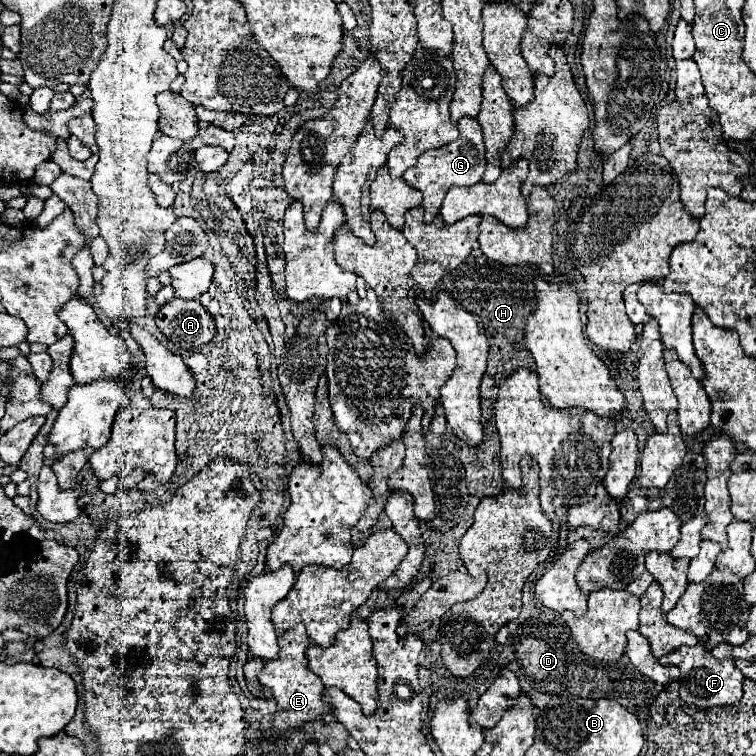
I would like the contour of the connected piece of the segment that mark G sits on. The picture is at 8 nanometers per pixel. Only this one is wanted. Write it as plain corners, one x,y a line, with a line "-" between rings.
462,118
458,122
458,130
460,130
460,138
450,142
448,146
444,148
438,148
438,150
432,150
432,152
424,152
416,166
408,168
404,172
404,180
420,190
424,194
424,200
422,200
422,208
424,208
424,220
426,224
430,224
438,212
440,212
440,204
446,196
446,192
452,188
452,186
474,186
476,182
482,180
482,174
484,174
484,168
486,168
486,158
484,158
484,142
482,142
482,130
480,130
480,124
476,118

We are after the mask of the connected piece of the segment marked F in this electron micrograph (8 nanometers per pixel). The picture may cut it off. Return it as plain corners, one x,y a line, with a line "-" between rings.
700,642
698,646
686,646
678,648
676,652
670,652
662,656
660,664
674,664
680,668
680,698
688,706
696,706
702,710
716,708
716,706
734,706
742,698
742,672
734,666
732,660
716,660
710,650

